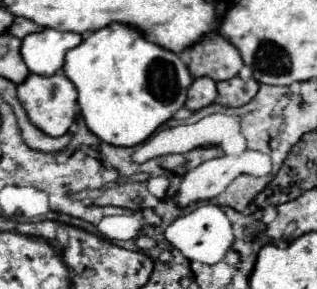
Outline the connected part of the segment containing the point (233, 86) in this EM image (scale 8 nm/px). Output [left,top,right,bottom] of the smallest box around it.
[215,76,259,108]

